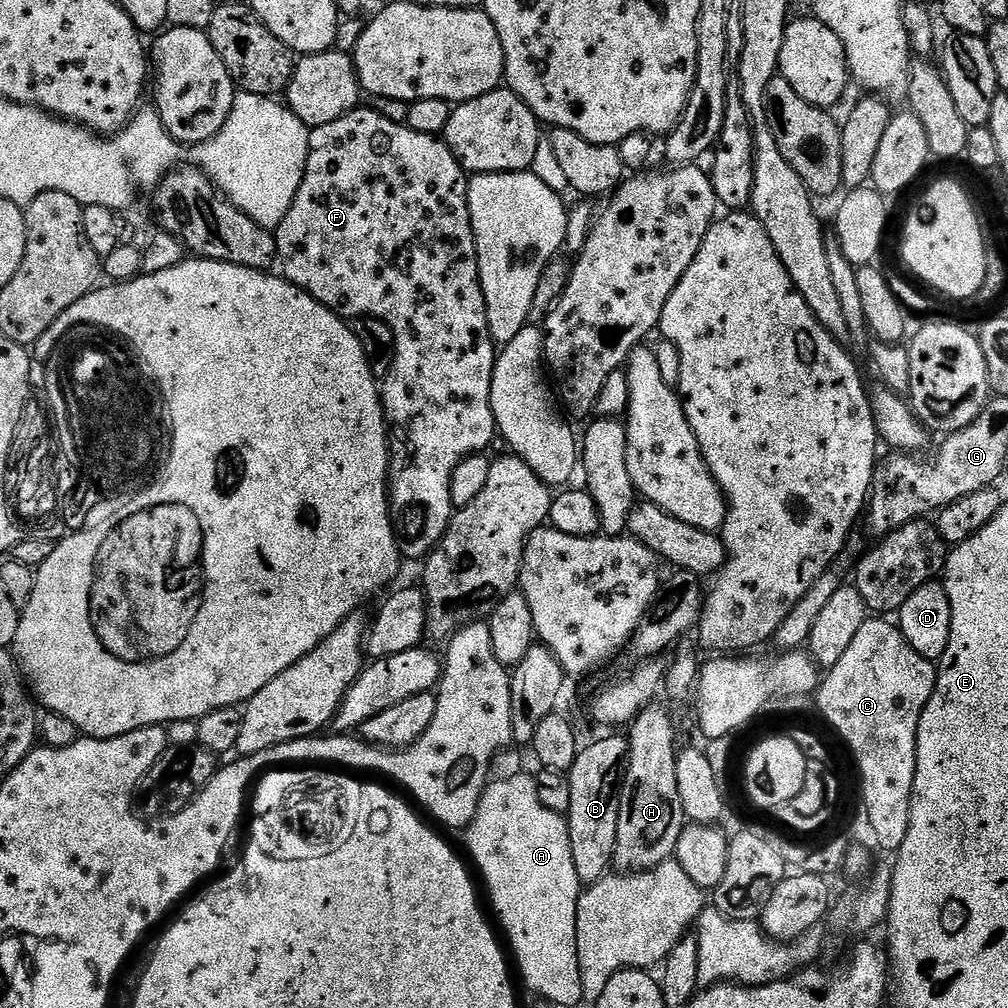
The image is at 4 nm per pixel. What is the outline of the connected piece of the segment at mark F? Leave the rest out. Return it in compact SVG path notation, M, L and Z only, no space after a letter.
M365 106L357 107L347 112L342 118L334 122L326 122L326 126L318 126L308 133L308 157L306 158L306 170L302 178L302 186L298 186L298 194L282 222L276 229L276 260L280 264L279 271L284 279L289 280L294 286L298 286L304 292L308 292L322 306L326 306L338 316L345 318L359 318L373 316L386 326L394 334L394 362L390 366L388 375L382 380L382 399L384 402L384 418L390 429L388 443L390 445L390 463L388 474L393 489L400 491L404 504L417 516L416 524L420 527L420 533L406 544L406 552L412 556L427 557L428 553L439 544L450 526L454 509L450 498L450 478L458 466L458 462L468 456L483 453L484 448L492 444L492 439L497 439L498 431L495 422L494 410L491 409L491 380L492 371L498 353L497 345L492 339L488 329L488 311L480 285L478 274L478 258L476 257L476 243L474 242L474 230L470 222L470 210L468 209L468 182L469 173L456 161L454 154L448 149L440 136L430 134L418 134L415 130L403 123L395 124L387 120L380 112L371 112Z

